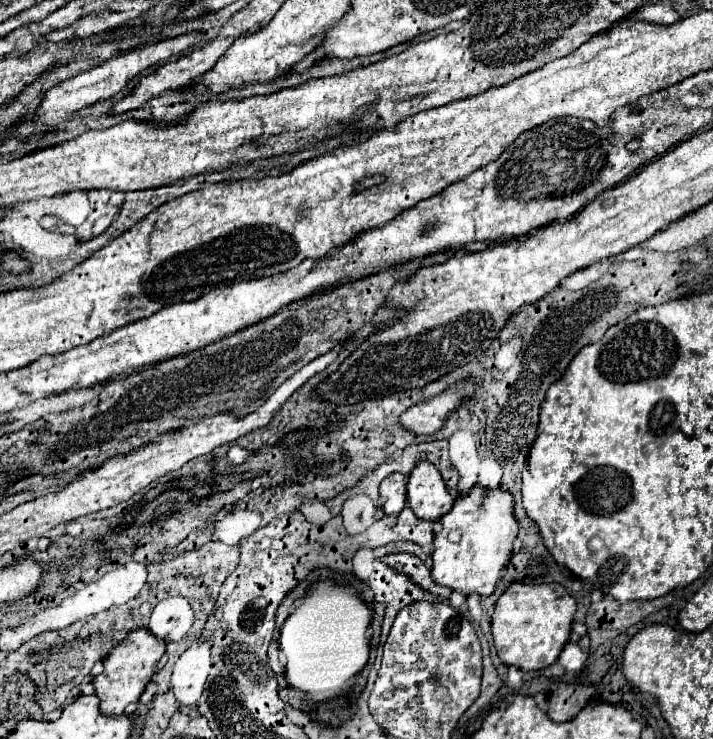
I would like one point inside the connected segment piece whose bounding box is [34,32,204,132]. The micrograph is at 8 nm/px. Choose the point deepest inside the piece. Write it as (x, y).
(100, 83)

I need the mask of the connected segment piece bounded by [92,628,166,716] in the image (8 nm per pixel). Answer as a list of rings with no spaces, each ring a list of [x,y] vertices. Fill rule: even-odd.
[[[144,628],[128,632],[128,636],[106,656],[102,674],[92,678],[94,694],[100,698],[100,712],[106,716],[124,714],[126,706],[136,702],[140,698],[140,694],[144,692],[146,684],[150,682],[150,678],[154,674],[156,662],[162,658],[164,650],[166,650],[166,644],[162,640],[158,640],[156,636],[152,636],[152,632],[148,632]]]

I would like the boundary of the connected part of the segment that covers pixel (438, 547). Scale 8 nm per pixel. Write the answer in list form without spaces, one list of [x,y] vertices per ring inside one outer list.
[[[474,484],[468,492],[460,494],[454,502],[454,508],[440,518],[442,530],[434,536],[434,552],[432,552],[432,580],[440,586],[448,586],[452,590],[458,590],[462,594],[480,594],[490,596],[500,580],[502,568],[508,564],[508,558],[512,556],[512,544],[518,536],[518,522],[514,518],[514,498],[508,490],[502,488],[482,488]]]

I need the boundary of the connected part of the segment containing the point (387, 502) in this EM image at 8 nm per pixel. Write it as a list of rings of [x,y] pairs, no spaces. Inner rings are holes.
[[[390,474],[386,480],[380,484],[380,496],[384,498],[384,512],[390,514],[400,514],[404,504],[406,504],[406,476],[404,474]]]

